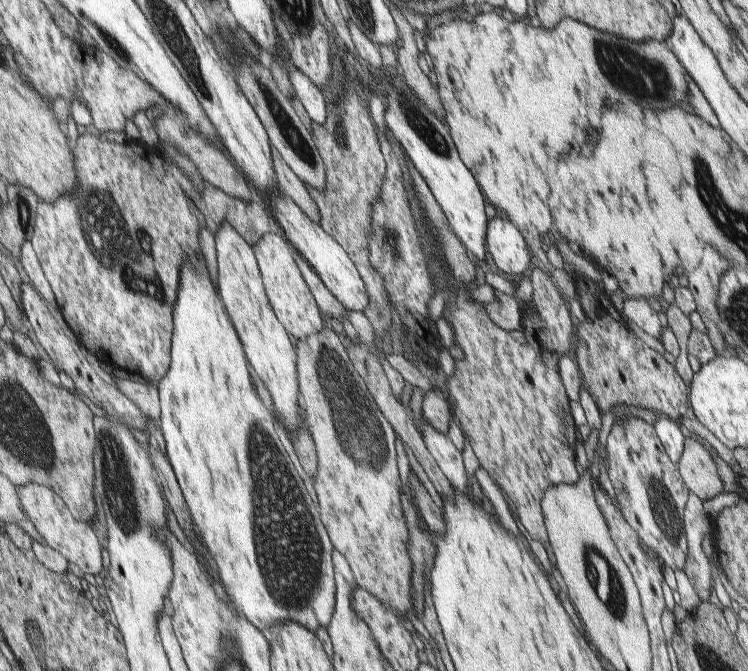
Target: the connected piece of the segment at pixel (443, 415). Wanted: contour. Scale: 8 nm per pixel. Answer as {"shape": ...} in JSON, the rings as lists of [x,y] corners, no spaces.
{"shape":[[[435,388],[427,390],[426,394],[423,394],[421,416],[422,420],[425,420],[431,428],[435,428],[441,434],[447,434],[449,422],[454,420],[446,396]]]}

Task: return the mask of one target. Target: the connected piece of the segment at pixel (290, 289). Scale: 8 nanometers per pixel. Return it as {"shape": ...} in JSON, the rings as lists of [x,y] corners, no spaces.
{"shape":[[[271,229],[253,244],[252,251],[256,258],[267,300],[277,320],[285,328],[285,332],[291,334],[295,340],[305,340],[312,334],[317,334],[321,327],[326,325],[326,320],[321,316],[313,296],[295,264],[293,252],[285,240],[274,229]]]}

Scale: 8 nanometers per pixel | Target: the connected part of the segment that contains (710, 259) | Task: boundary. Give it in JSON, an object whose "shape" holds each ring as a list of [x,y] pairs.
{"shape":[[[705,244],[701,262],[697,264],[697,268],[693,272],[685,274],[687,278],[686,288],[689,289],[693,297],[696,311],[705,324],[705,333],[717,356],[727,354],[724,334],[717,326],[717,322],[719,322],[719,312],[715,308],[717,286],[719,286],[719,278],[723,276],[723,272],[731,267],[727,258],[719,256],[711,246]]]}

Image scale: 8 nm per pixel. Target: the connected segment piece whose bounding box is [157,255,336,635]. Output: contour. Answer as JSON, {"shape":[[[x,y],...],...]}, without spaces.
{"shape":[[[199,255],[189,256],[185,258],[181,276],[180,292],[174,313],[175,332],[173,333],[171,368],[169,368],[167,376],[157,385],[162,406],[160,429],[166,441],[168,458],[171,460],[175,472],[177,472],[179,484],[192,514],[192,519],[196,524],[198,534],[201,534],[201,538],[203,538],[203,542],[209,550],[210,558],[219,568],[219,578],[221,578],[221,584],[223,584],[222,590],[227,599],[238,613],[243,615],[257,630],[266,635],[271,625],[285,621],[297,622],[297,624],[301,624],[309,630],[316,630],[321,626],[326,627],[335,612],[335,572],[332,568],[332,543],[327,540],[327,532],[323,530],[323,524],[319,522],[317,504],[309,498],[307,488],[305,488],[299,472],[295,470],[297,460],[295,460],[293,452],[291,452],[291,456],[285,452],[285,448],[274,430],[273,420],[276,420],[276,418],[268,412],[257,395],[253,374],[251,368],[249,368],[248,359],[245,358],[245,346],[243,346],[243,342],[239,338],[239,332],[237,332],[237,328],[233,324],[231,316],[229,316],[227,306],[225,306],[225,302],[223,302],[223,298],[219,293],[219,288],[211,278],[209,268]]]}

